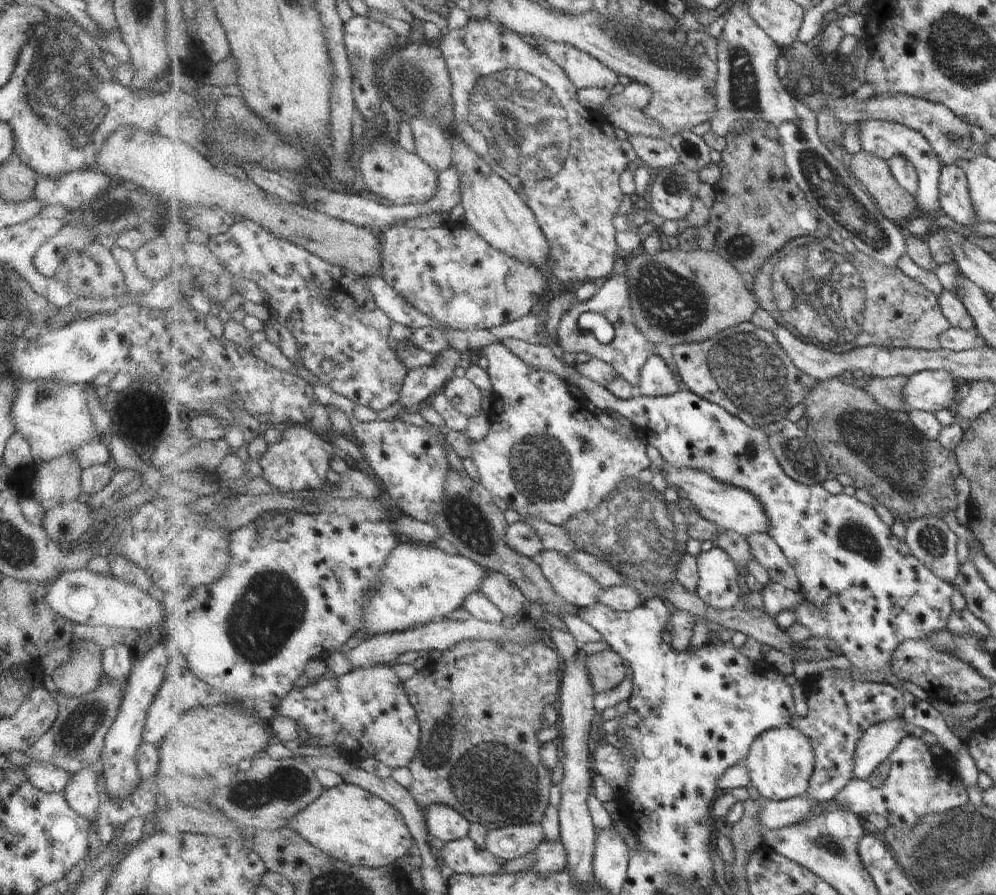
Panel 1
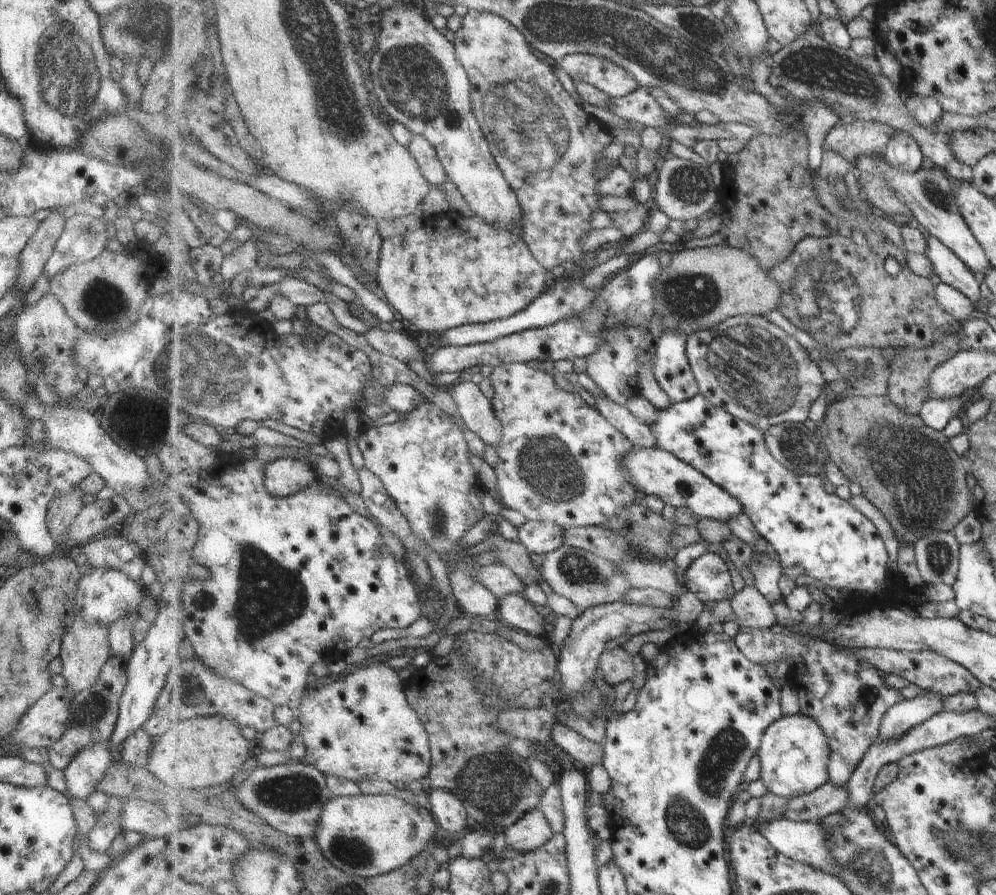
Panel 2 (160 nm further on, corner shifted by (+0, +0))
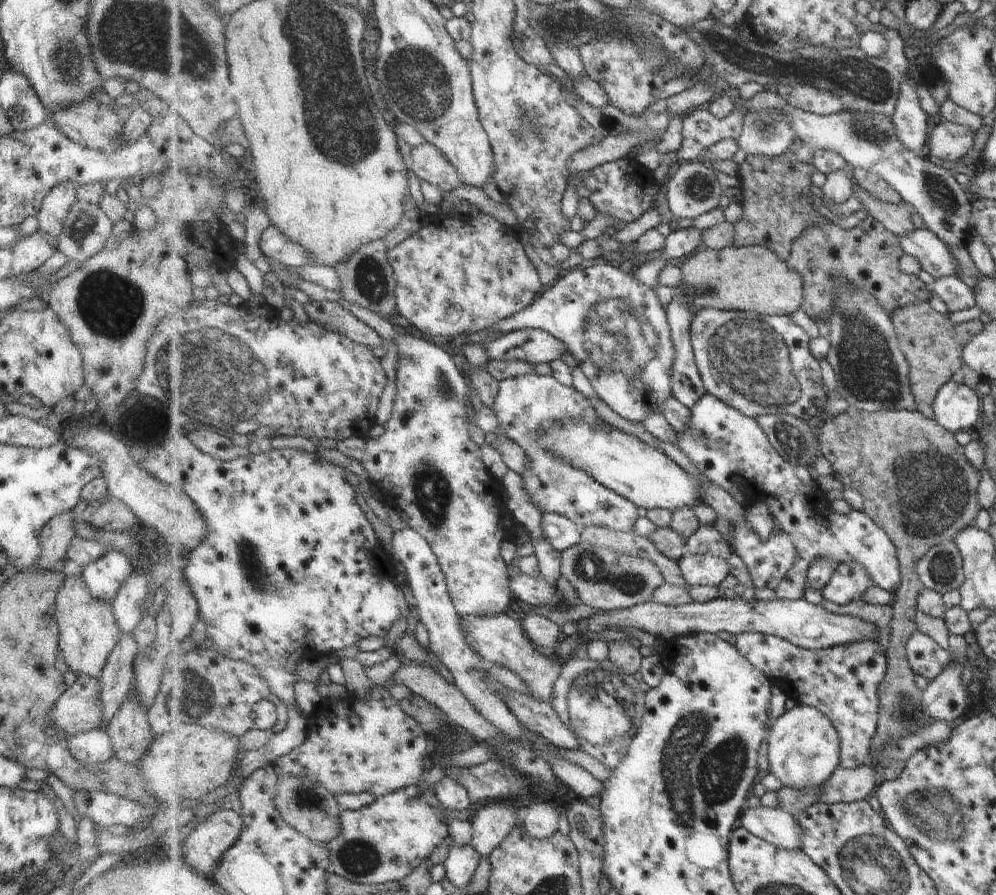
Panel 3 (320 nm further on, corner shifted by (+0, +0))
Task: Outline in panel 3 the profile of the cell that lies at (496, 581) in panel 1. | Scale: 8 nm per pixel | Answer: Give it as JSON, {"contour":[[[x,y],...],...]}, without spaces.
{"contour":[[[514,610],[513,612],[521,620],[528,638],[535,646],[552,648],[556,651],[560,649],[560,645],[557,644],[557,638],[561,636],[562,630],[557,627],[555,622],[530,612],[527,612],[525,615],[516,613]]]}

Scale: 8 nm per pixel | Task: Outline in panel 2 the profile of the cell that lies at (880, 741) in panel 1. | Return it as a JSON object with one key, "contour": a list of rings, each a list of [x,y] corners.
{"contour":[[[925,691],[921,696],[903,700],[893,706],[881,720],[878,740],[881,742],[899,740],[901,736],[905,736],[919,724],[923,724],[929,718],[942,712],[943,706],[945,706],[943,700],[945,700],[944,696]]]}

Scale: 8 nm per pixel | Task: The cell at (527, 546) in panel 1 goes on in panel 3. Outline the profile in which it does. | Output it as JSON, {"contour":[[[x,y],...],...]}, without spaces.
{"contour":[[[559,513],[543,515],[542,530],[557,551],[563,553],[582,541],[582,529],[569,517]]]}

